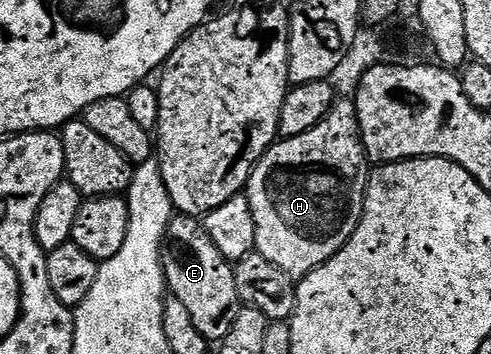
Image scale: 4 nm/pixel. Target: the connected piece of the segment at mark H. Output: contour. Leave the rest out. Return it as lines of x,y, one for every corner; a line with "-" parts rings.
339,99
327,118
305,135
276,140
268,149
247,181
245,196
253,211
255,224
255,252
265,255
273,267
281,267
292,279
308,277
317,267
337,255
341,247
359,225
363,217
363,197
367,193
369,158
363,151
363,136
359,134
359,120
354,100

